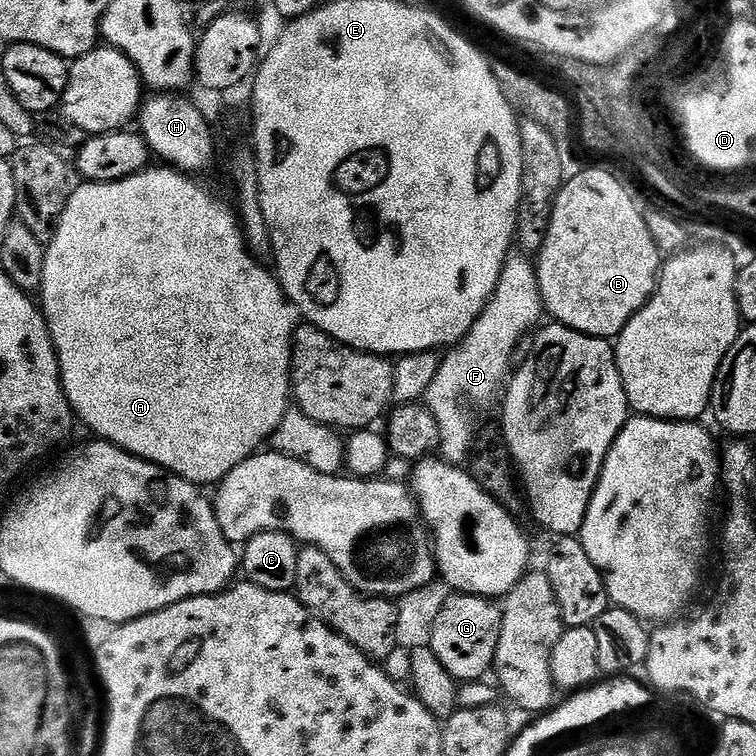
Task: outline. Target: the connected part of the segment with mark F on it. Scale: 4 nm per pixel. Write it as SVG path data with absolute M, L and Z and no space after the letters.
M524 254L508 255L504 259L498 286L494 286L494 294L468 333L443 353L438 374L434 374L434 382L430 382L430 390L426 390L422 401L430 414L434 414L434 422L438 422L438 452L448 463L460 466L471 456L478 436L472 425L476 420L472 411L488 408L495 400L497 403L510 376L511 355L515 347L541 323L540 316L544 315L542 290L538 286L533 261Z

